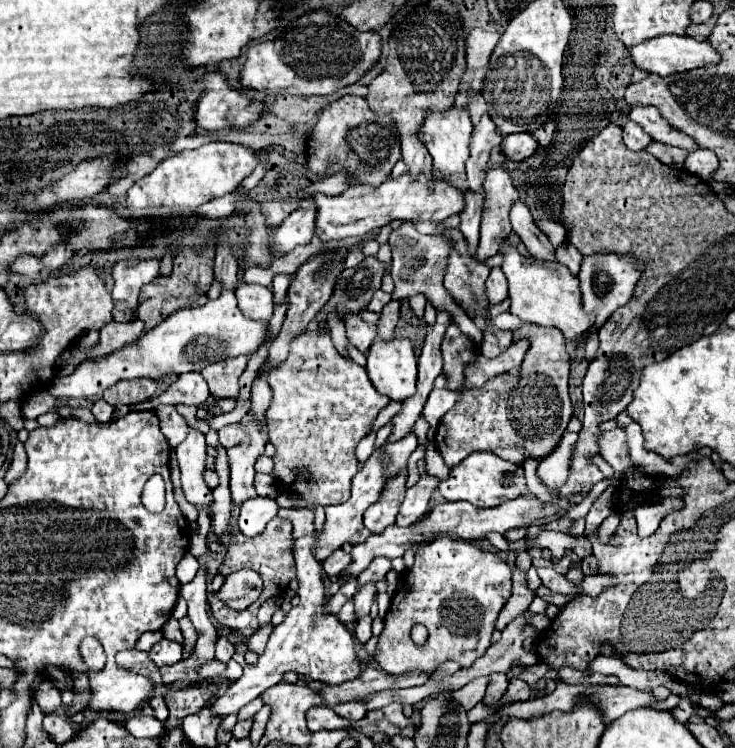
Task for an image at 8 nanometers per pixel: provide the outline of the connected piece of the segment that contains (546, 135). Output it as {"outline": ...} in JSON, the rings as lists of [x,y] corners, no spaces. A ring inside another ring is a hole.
{"outline":[[[547,121],[543,127],[539,127],[539,129],[533,131],[535,137],[537,137],[537,141],[539,141],[540,149],[545,149],[552,142],[555,129],[555,124]]]}

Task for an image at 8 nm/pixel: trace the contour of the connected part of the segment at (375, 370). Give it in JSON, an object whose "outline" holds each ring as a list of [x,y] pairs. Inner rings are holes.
{"outline":[[[375,341],[367,353],[367,373],[373,387],[391,401],[405,401],[415,395],[417,359],[411,341]]]}

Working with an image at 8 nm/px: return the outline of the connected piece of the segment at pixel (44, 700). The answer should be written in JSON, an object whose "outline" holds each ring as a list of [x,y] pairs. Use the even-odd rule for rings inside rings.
{"outline":[[[48,678],[43,680],[45,681],[43,681],[36,690],[35,700],[44,713],[51,713],[61,704],[61,692],[55,689],[50,681],[47,681],[49,680]]]}

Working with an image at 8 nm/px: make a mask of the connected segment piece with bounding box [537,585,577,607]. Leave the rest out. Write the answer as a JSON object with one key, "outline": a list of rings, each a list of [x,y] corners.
{"outline":[[[541,585],[539,587],[539,593],[537,593],[539,597],[543,597],[547,603],[551,603],[551,605],[557,605],[557,607],[563,607],[563,605],[567,605],[573,597],[577,595],[564,595],[563,593],[551,593],[545,585]]]}

